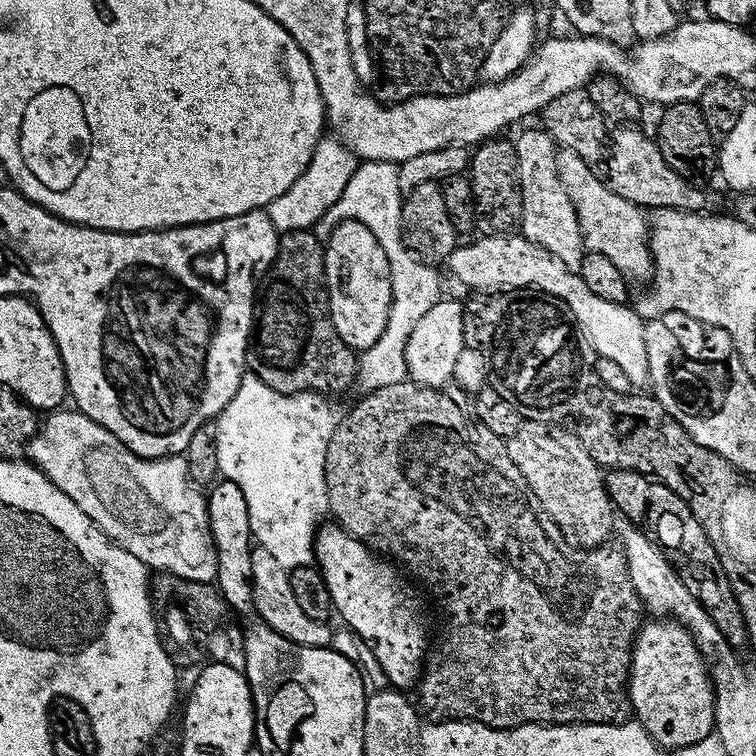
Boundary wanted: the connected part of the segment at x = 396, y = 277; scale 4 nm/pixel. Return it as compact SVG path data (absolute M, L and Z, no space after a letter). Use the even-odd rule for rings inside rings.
M366 160L352 168L350 182L346 182L346 190L338 194L338 202L326 210L323 223L335 226L341 220L357 220L378 238L378 246L386 253L386 262L390 262L390 286L392 301L390 302L390 318L386 318L386 330L382 330L382 338L374 342L374 346L363 349L359 353L356 365L356 384L361 393L367 394L382 386L394 386L398 382L409 379L406 366L406 342L410 342L410 334L418 321L426 315L426 310L442 299L440 292L440 276L433 265L419 260L404 245L402 238L402 206L404 196L398 186L400 165L389 160Z

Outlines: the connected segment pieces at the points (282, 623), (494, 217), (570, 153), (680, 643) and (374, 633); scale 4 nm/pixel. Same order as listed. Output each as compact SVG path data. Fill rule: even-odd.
M259 546L253 547L250 558L250 572L252 574L252 603L255 615L266 625L290 638L291 641L298 642L299 645L309 645L311 648L329 647L333 642L332 632L325 621L308 617L295 601L295 595L290 590L290 578L288 569L283 568L270 554L270 550Z
M502 137L489 138L478 144L469 161L468 177L476 198L478 228L485 236L511 235L519 229L521 222L522 196L517 148L511 139Z
M561 147L556 152L556 173L570 202L574 202L585 249L610 258L629 281L647 281L654 269L650 247L650 220L645 209L631 204L626 198L614 194L610 186L598 182L598 178L594 178L594 170L590 170L590 166L586 166L586 162L582 162L582 158L574 154L574 150Z
M656 618L653 624L645 623L636 635L632 646L632 666L628 669L628 700L632 704L635 719L652 735L662 748L675 750L702 742L713 735L715 722L715 690L705 653L701 652L691 633L679 622Z
M335 522L321 523L316 529L314 560L326 578L326 587L330 590L335 615L341 616L360 635L360 644L370 646L370 654L374 654L374 658L378 658L378 666L382 666L385 681L396 690L408 690L411 684L413 687L419 681L425 667L426 657L430 651L430 639L428 640L427 634L424 633L424 624L412 605L412 596L404 585L405 577L398 571L397 565L389 562L383 555L373 552Z

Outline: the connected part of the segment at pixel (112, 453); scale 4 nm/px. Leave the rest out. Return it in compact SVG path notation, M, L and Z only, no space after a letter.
M79 410L64 411L53 411L49 415L52 417L45 424L43 421L42 427L26 445L27 459L44 473L45 479L54 482L54 486L58 486L58 490L62 490L62 494L66 494L66 498L75 502L78 510L82 510L82 514L91 518L105 532L112 543L117 544L120 548L125 548L130 554L134 554L134 558L138 558L143 564L148 565L149 569L160 574L178 574L182 578L197 580L203 584L213 583L216 578L218 558L208 525L208 501L205 493L188 479L188 464L184 461L183 455L162 456L159 460L146 460L143 456L134 454L134 450L130 450L122 442L118 442L118 438L114 438L114 434L110 434L110 430L106 430L106 426L98 426L98 422L94 422L86 414L82 414Z

